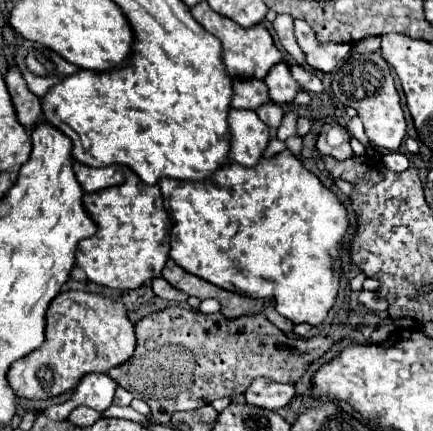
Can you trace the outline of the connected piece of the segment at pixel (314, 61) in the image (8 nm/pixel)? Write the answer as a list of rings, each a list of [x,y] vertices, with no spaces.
[[[294,20],[294,32],[296,40],[304,52],[306,64],[320,72],[332,72],[336,64],[348,56],[352,50],[348,44],[336,44],[336,42],[324,42],[320,44],[316,40],[314,30],[304,20]]]

